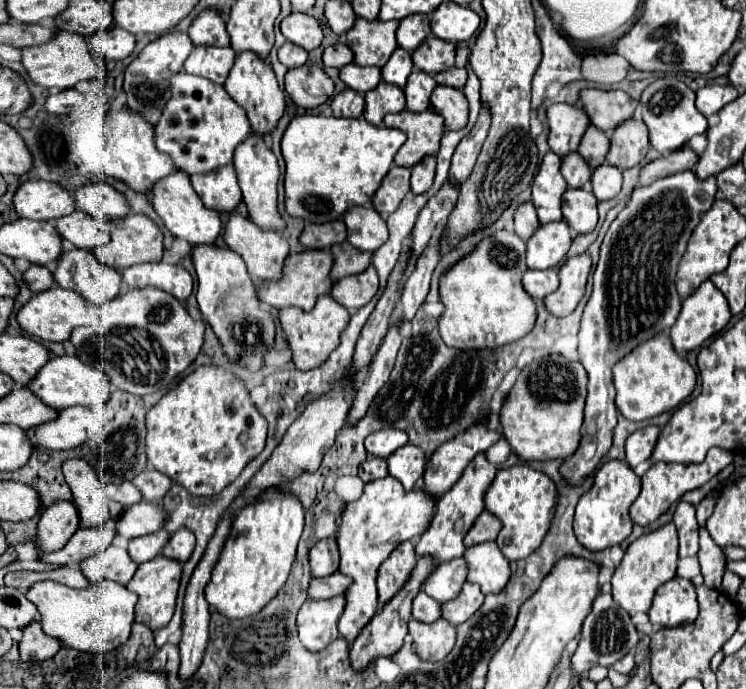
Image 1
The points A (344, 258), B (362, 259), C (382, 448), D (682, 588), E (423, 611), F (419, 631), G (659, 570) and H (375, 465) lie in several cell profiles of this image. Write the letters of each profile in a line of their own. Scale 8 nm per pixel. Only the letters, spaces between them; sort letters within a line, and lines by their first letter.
A B
C
D
E
F
G
H

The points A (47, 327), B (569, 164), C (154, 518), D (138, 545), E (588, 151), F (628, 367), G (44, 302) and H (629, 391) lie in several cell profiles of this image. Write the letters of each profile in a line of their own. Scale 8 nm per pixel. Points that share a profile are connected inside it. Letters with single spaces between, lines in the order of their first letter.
A G
B
C
D
E
F H

